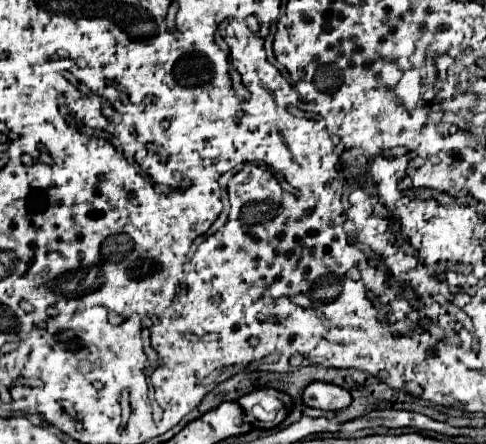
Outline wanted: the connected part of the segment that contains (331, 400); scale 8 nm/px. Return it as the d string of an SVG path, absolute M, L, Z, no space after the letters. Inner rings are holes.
M312 382L304 390L304 404L320 410L344 410L352 404L352 394L336 384L326 382Z

